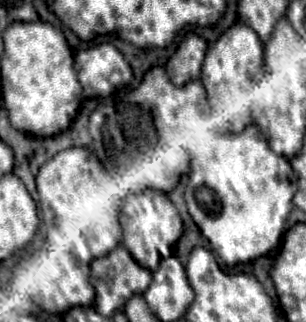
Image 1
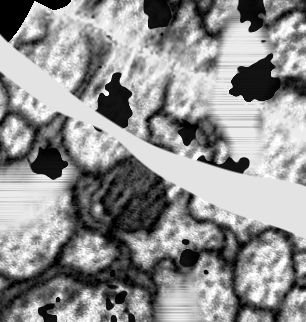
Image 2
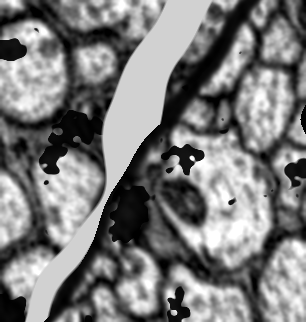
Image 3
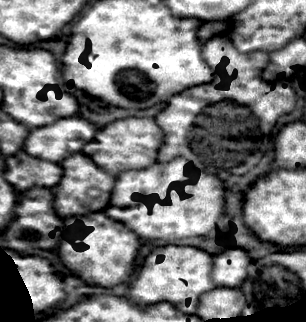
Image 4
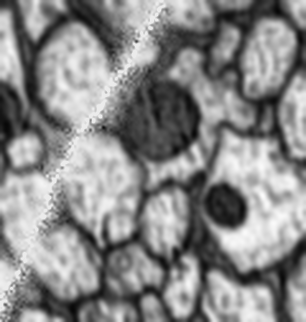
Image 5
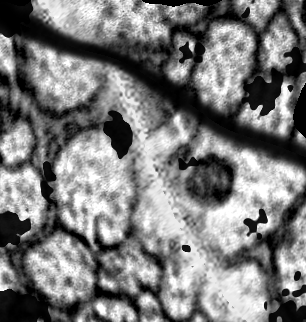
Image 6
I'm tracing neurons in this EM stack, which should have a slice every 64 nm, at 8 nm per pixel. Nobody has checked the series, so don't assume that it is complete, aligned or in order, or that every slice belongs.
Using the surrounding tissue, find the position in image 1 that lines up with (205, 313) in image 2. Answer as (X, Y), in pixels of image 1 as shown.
(231, 46)

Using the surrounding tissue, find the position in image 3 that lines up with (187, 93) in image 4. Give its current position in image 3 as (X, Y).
(162, 147)

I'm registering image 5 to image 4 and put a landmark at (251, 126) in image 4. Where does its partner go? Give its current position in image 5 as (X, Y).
(166, 95)

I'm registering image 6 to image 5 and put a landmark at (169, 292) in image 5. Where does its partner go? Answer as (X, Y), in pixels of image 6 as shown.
(166, 291)

